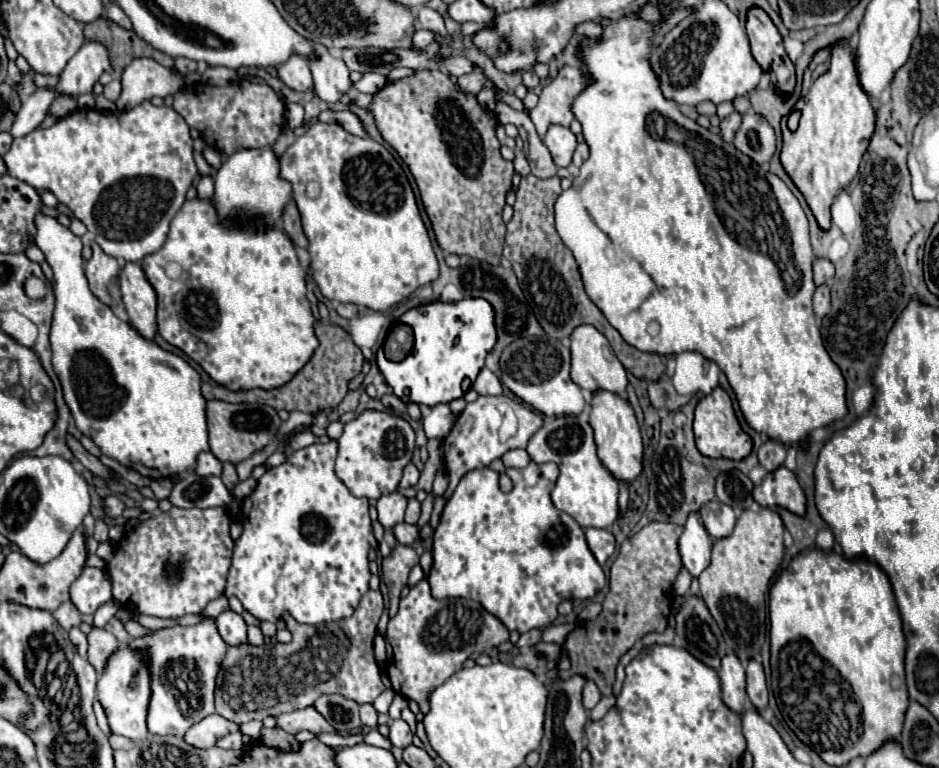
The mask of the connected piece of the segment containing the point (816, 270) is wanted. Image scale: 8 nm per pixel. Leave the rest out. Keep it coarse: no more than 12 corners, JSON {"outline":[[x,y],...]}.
{"outline":[[813,261],[815,285],[829,283],[835,275],[831,261]]}

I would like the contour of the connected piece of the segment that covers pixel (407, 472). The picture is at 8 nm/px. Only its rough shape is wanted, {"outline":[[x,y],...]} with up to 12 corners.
{"outline":[[413,463],[403,469],[401,487],[413,487],[419,481],[419,469]]}

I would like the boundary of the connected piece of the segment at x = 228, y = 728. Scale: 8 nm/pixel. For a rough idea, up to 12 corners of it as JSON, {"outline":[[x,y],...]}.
{"outline":[[213,713],[185,733],[197,749],[215,747],[239,725]]}

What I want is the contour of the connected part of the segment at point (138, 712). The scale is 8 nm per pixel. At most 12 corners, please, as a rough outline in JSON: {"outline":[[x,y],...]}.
{"outline":[[137,651],[111,655],[97,681],[115,735],[145,741],[149,671]]}

